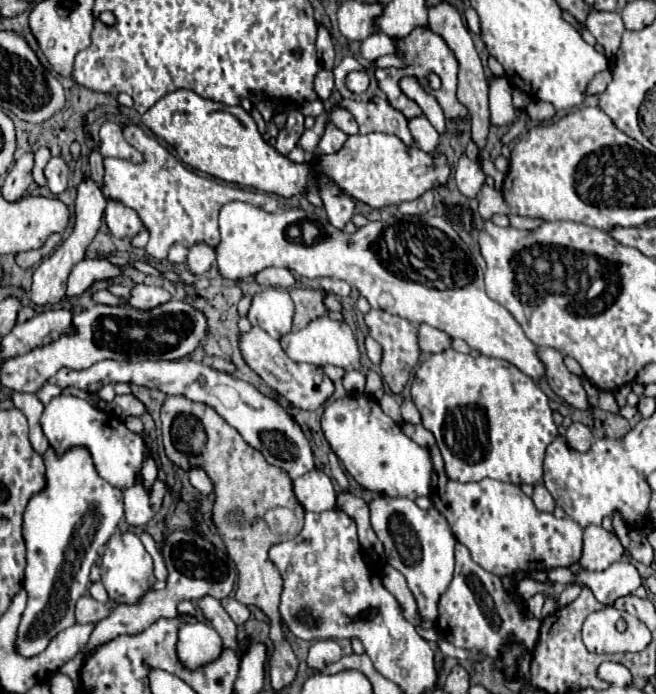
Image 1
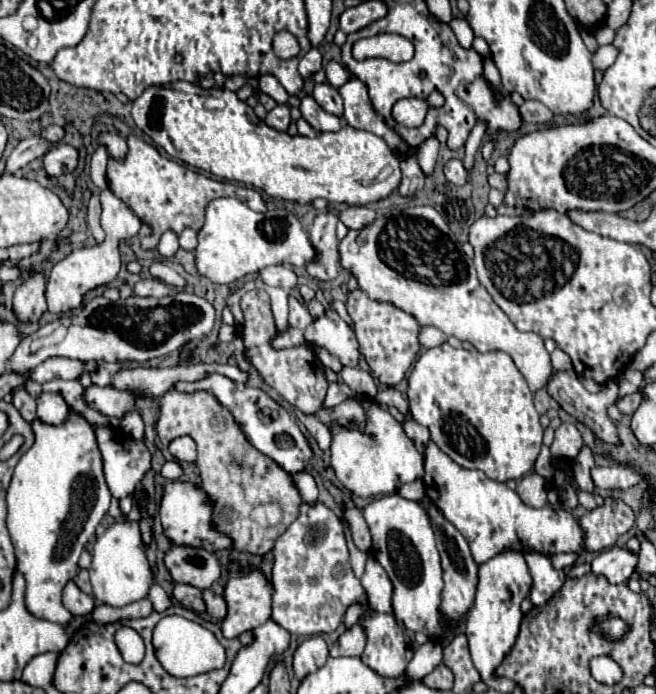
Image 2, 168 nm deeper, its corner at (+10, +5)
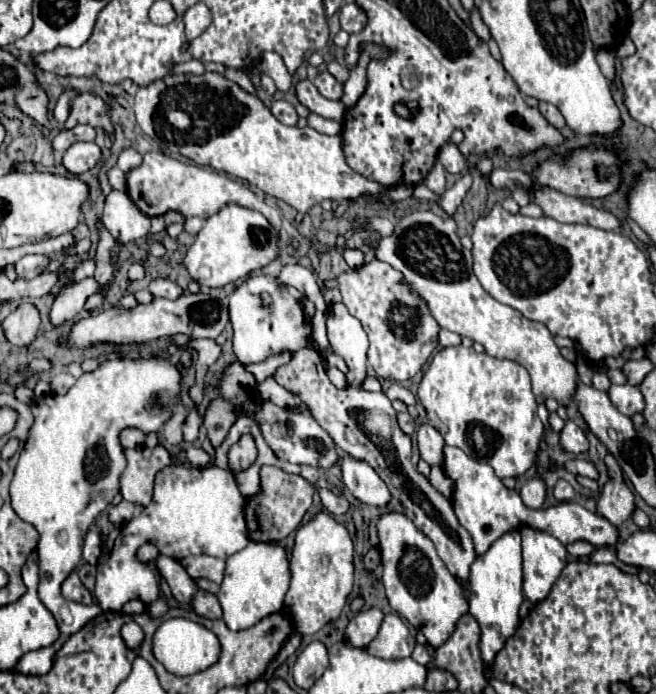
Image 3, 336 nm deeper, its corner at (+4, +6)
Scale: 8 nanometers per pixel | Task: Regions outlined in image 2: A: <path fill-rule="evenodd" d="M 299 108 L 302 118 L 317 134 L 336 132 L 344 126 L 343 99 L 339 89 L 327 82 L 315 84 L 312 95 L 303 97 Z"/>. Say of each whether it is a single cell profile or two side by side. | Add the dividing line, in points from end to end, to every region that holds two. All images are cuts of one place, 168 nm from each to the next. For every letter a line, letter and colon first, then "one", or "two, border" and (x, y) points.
A: two, border (310, 96), (326, 111), (342, 118)

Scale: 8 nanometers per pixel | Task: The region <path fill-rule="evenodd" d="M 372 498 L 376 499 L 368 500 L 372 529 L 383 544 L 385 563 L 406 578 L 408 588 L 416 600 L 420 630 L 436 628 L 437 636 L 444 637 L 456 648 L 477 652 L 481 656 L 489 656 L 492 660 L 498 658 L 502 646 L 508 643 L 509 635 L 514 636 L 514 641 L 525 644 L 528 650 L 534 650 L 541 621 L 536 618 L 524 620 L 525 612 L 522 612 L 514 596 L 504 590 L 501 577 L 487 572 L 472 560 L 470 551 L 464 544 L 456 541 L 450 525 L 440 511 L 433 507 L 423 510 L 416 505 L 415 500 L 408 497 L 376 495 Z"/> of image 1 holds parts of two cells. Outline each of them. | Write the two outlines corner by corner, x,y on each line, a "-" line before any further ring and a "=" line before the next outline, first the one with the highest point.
376,495
372,498
376,500
368,500
371,525
383,544
385,563
406,578
408,588
416,600
420,630
435,629
440,596
443,596
453,579
456,537
446,518
436,508
423,510
416,505
415,500
408,497
=
457,542
453,579
438,602
437,636
444,637
456,648
477,652
492,660
498,658
502,646
508,643
509,635
533,651
538,642
541,621
536,618
524,620
524,613
514,596
504,590
501,577
484,570
472,560
468,548

